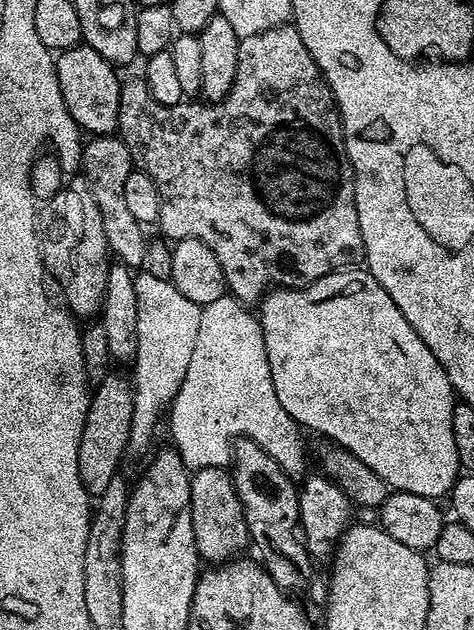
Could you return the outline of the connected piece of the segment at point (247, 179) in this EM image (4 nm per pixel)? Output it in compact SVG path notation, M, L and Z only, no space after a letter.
M285 25L266 29L266 33L254 33L254 37L240 40L238 45L238 73L234 77L232 92L219 103L207 101L185 101L174 105L162 105L154 101L150 89L143 78L136 77L123 84L120 89L118 105L118 135L130 149L133 160L139 170L145 171L158 185L160 194L159 233L165 240L197 239L206 245L218 257L218 265L222 265L222 273L227 290L238 302L245 305L259 304L269 288L306 287L329 275L331 271L343 271L355 268L364 263L364 242L362 229L358 225L358 209L356 208L356 174L352 171L352 162L348 160L344 144L344 122L340 119L340 109L324 74L318 69L314 57L302 45L302 37L295 26Z

